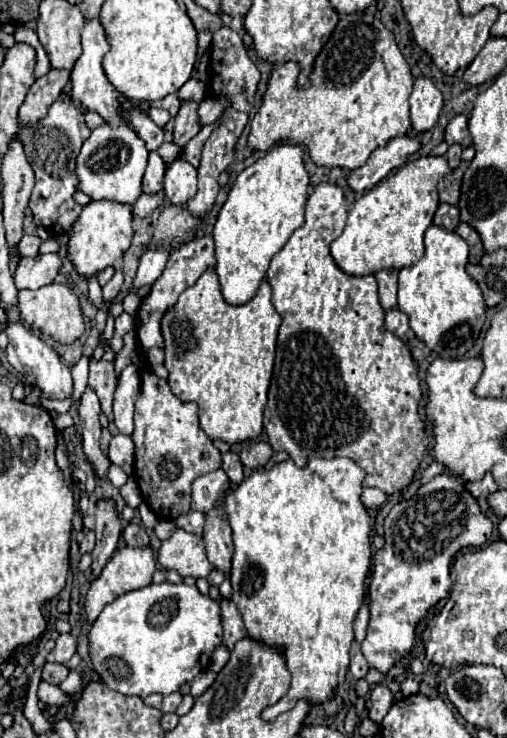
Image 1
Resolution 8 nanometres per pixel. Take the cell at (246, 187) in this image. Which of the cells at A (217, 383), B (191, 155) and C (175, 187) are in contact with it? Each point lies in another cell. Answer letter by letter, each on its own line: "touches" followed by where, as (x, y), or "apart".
A: touches (224, 297)
B: apart
C: apart

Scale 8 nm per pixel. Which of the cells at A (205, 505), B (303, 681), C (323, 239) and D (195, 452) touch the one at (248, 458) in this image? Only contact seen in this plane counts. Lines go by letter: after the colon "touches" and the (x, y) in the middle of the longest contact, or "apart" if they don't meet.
A: apart
B: touches (261, 468)
C: touches (269, 443)
D: apart

